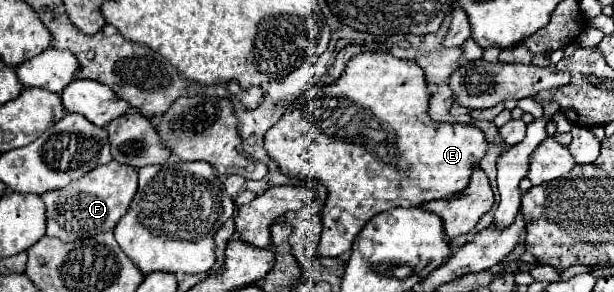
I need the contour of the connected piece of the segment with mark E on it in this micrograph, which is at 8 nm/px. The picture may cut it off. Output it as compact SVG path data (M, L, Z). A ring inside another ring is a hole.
M363 53L357 55L355 59L351 59L351 63L347 63L343 75L339 81L335 81L333 85L325 85L319 89L317 95L309 95L305 99L295 101L285 113L283 117L265 133L265 149L269 153L269 157L277 163L279 171L287 177L309 177L309 179L317 179L319 183L323 183L327 187L327 201L321 213L321 223L323 223L323 231L321 231L321 241L319 241L319 255L321 257L339 257L345 251L351 249L357 233L365 227L365 223L381 213L381 211L389 211L393 207L419 207L427 201L433 199L445 199L451 197L455 193L461 193L467 183L469 183L469 175L471 169L481 161L481 157L487 151L487 141L485 135L471 127L471 125L451 125L451 123L437 123L427 115L427 101L429 101L429 89L425 85L425 73L423 69L419 69L413 61L405 61L405 59L397 59L391 53Z

